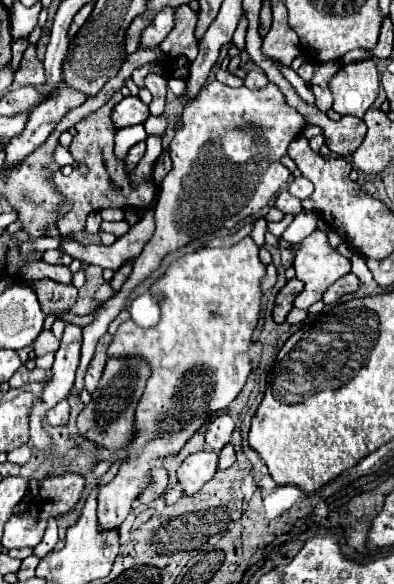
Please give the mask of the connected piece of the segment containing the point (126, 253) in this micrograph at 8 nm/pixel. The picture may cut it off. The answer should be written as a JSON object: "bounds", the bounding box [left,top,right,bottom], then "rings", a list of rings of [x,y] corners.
{"bounds":[60,209,154,271],"rings":[[[150,209],[144,213],[144,217],[136,225],[130,227],[130,231],[126,235],[118,237],[116,243],[110,247],[106,247],[106,245],[82,247],[80,243],[72,241],[70,237],[64,237],[60,249],[64,253],[68,253],[70,257],[80,259],[84,263],[118,271],[126,261],[134,261],[142,253],[146,241],[152,237],[152,233],[154,233],[154,211]]]}

